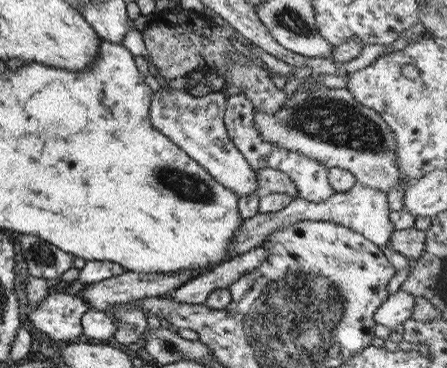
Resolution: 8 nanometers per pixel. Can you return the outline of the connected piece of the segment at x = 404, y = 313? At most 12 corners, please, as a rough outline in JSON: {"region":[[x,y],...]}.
{"region":[[398,289],[376,309],[376,325],[394,329],[411,319],[414,295]]}

